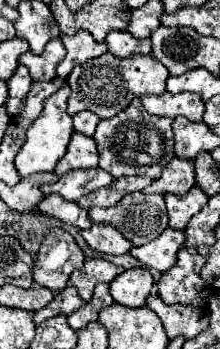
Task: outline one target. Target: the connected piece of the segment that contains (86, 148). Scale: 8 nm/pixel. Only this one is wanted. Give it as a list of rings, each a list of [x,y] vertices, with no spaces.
[[[72,133],[70,145],[66,155],[60,159],[56,165],[54,173],[60,177],[72,169],[88,169],[88,167],[98,167],[98,149],[96,141],[88,135],[82,133]]]

